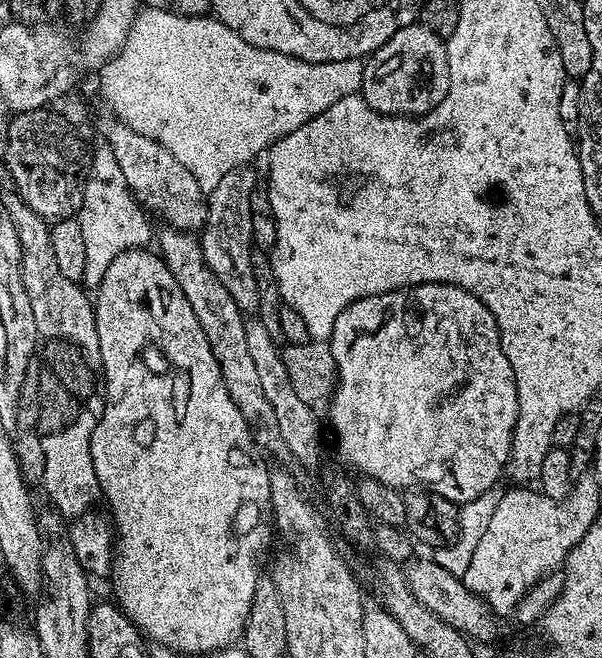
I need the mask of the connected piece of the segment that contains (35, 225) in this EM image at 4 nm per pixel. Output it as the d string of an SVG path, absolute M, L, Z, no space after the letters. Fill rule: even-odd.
M8 190L2 196L2 202L10 218L14 218L14 230L18 230L18 242L22 246L22 262L18 274L22 278L22 286L26 286L26 298L30 298L30 311L34 314L37 333L45 341L62 340L72 345L89 368L99 369L100 347L93 297L79 283L76 285L69 273L60 269L60 260L52 246L49 221L34 214L34 210L30 210L30 206L26 206L24 199L14 190Z

